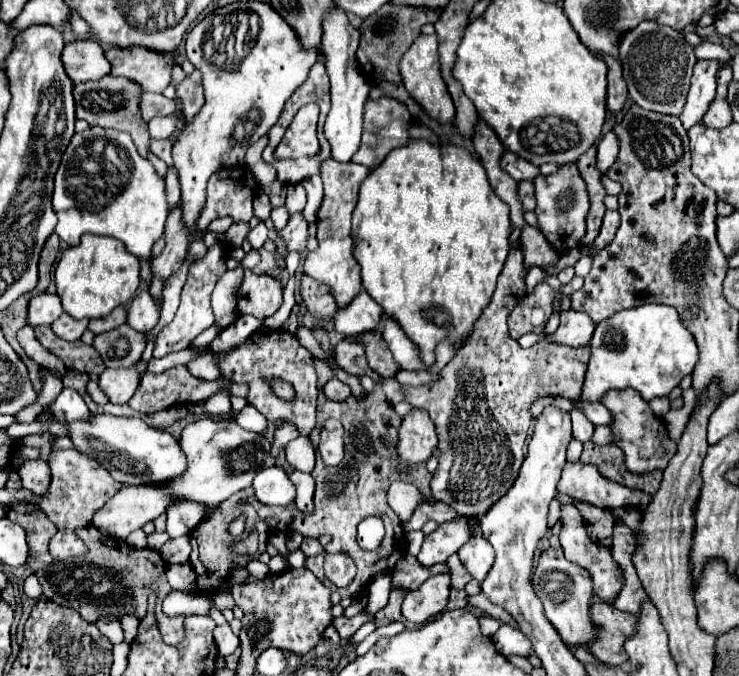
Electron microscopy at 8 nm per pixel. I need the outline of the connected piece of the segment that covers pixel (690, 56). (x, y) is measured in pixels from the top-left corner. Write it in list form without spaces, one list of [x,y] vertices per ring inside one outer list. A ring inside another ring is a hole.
[[[643,22],[623,36],[619,50],[623,76],[627,80],[629,96],[633,98],[633,102],[637,102],[645,110],[679,116],[689,92],[693,66],[697,62],[693,48],[685,42],[685,38],[669,26]]]

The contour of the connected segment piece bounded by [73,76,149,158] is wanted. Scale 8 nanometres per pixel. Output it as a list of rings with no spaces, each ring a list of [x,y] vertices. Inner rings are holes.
[[[105,76],[97,82],[83,82],[73,86],[73,96],[75,96],[75,116],[79,120],[87,120],[89,126],[99,126],[99,128],[115,128],[127,132],[135,146],[137,152],[147,158],[149,154],[149,132],[147,124],[139,116],[139,100],[141,100],[141,86],[133,84],[127,78],[113,78]]]

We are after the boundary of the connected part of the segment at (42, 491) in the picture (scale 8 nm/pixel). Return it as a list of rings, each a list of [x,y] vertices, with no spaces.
[[[27,460],[19,468],[23,488],[27,488],[31,494],[35,494],[35,500],[41,500],[47,494],[49,482],[51,482],[51,470],[49,464],[43,460]]]

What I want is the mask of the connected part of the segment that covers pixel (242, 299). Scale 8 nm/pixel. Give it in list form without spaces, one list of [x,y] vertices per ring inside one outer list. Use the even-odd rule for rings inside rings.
[[[245,270],[243,284],[239,288],[239,314],[251,314],[259,320],[275,314],[283,304],[283,288],[281,282],[269,278],[267,274],[255,274],[253,270]]]

